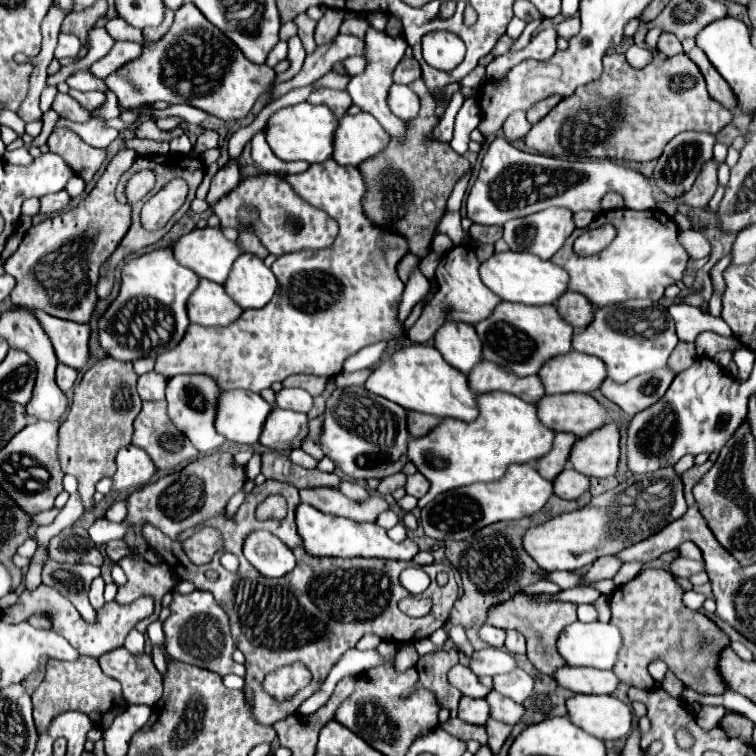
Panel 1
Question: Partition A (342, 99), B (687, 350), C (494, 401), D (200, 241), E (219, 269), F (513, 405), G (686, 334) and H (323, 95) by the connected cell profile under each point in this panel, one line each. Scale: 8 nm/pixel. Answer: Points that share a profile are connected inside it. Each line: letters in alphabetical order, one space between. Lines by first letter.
A H
B
C F
D E
G

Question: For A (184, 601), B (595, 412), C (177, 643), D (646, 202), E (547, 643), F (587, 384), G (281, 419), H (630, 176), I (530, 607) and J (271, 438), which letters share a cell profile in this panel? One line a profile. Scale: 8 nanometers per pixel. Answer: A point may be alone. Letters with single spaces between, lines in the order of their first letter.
A C
B
D H
E I
F
G J

